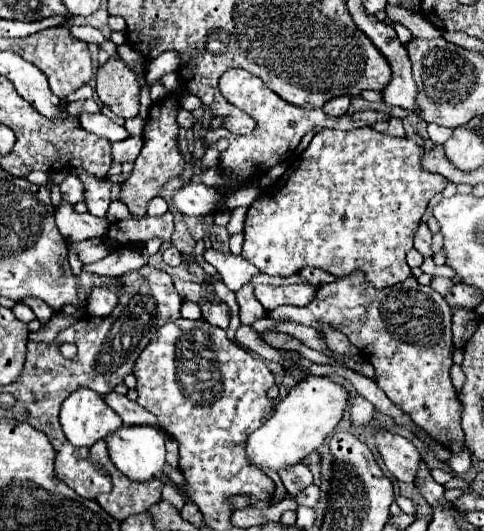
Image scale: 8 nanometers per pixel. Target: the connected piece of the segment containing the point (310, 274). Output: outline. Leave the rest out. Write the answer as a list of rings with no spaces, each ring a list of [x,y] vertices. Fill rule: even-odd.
[[[304,267],[304,269],[300,269],[298,271],[298,275],[302,277],[302,279],[306,279],[306,281],[310,281],[310,283],[314,283],[314,285],[322,285],[322,283],[332,283],[336,277],[330,277],[328,273],[324,273],[322,269],[318,269],[318,267]]]

